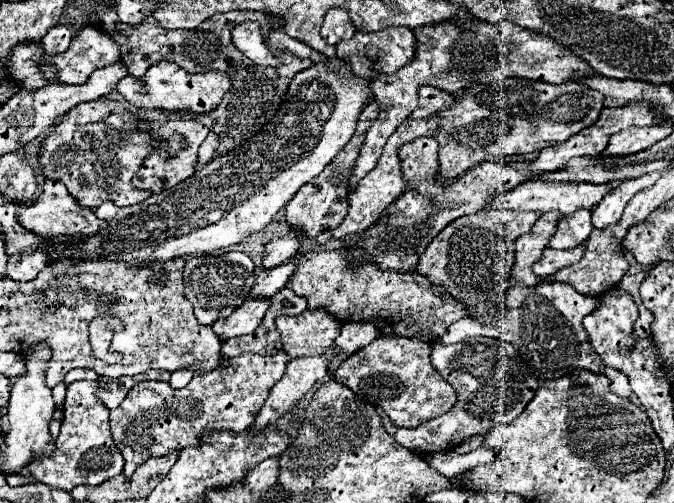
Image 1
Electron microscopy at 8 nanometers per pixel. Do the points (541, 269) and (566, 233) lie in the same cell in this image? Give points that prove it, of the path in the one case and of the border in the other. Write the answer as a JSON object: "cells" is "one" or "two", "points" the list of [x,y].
{"cells":"two","points":[[549,247],[557,250],[572,250],[573,248],[576,248],[577,246],[580,246],[581,244],[585,243]]}

